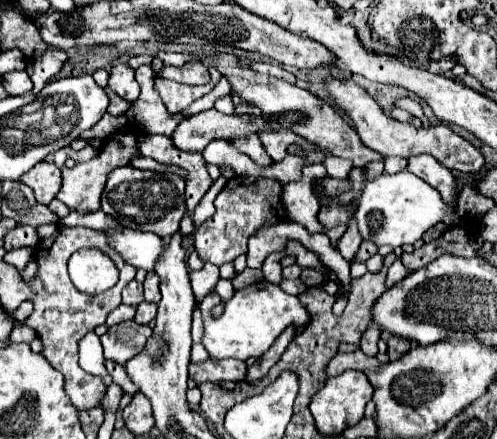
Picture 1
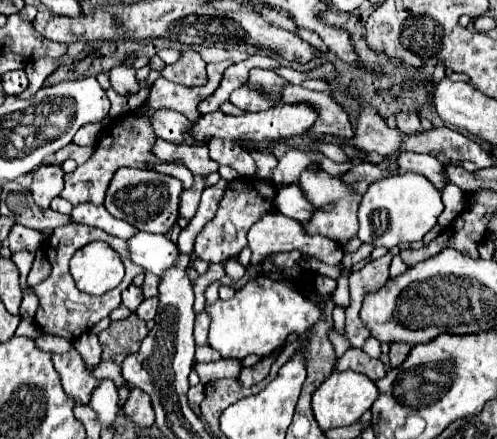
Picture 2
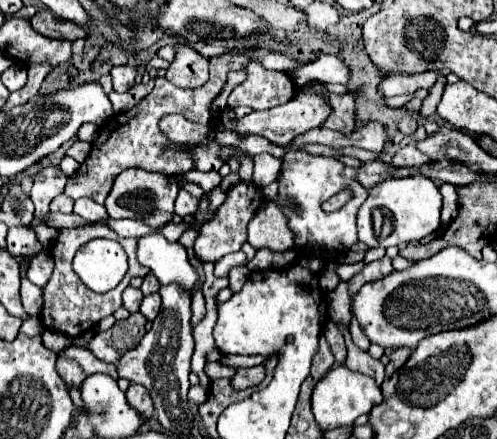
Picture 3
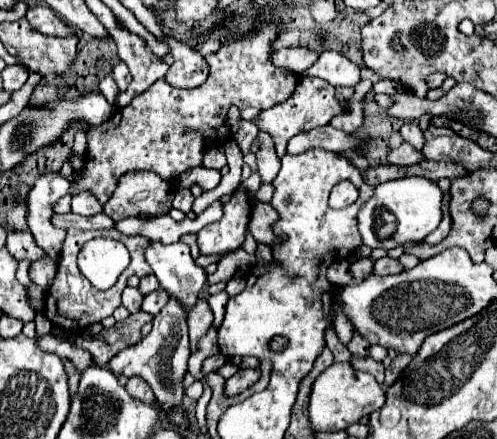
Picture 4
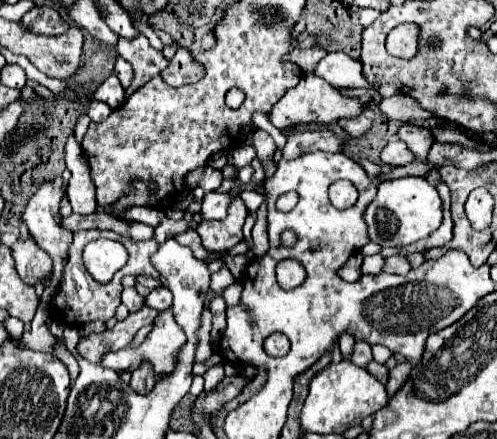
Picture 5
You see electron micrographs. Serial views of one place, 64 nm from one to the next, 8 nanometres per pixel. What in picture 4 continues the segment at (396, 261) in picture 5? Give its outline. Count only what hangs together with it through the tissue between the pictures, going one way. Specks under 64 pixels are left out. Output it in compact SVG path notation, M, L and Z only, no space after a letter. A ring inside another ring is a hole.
M384 256L384 258L376 260L374 266L372 266L372 274L380 274L380 276L392 274L392 272L402 272L402 270L404 268L400 268L400 264L396 264L396 260L390 258L390 256Z

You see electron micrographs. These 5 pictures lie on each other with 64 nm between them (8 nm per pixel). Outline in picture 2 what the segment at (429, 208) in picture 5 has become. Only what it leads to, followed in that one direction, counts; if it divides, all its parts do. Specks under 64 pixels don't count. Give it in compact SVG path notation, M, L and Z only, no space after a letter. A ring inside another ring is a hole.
M400 172L394 176L380 178L372 182L362 196L360 208L358 208L358 238L362 242L370 242L374 246L398 246L398 244L410 244L424 238L424 234L436 224L438 216L442 214L444 204L440 190L436 190L428 180L420 174L408 174Z

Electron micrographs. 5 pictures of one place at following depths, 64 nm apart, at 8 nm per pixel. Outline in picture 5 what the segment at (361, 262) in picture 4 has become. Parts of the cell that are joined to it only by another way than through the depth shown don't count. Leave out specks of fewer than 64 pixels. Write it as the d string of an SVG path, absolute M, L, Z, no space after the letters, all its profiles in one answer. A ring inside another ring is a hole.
M380 254L365 256L361 265L362 275L376 275L380 273L383 270L384 260L385 258L382 257Z

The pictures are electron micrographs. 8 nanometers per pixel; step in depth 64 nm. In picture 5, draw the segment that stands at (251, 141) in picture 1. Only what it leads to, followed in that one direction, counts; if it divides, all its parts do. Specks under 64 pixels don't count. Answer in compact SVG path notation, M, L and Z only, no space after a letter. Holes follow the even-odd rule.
M256 130L254 132L254 148L258 152L258 160L262 162L266 178L270 178L276 172L276 162L274 162L276 144L274 144L272 136L268 132L264 132L264 130Z

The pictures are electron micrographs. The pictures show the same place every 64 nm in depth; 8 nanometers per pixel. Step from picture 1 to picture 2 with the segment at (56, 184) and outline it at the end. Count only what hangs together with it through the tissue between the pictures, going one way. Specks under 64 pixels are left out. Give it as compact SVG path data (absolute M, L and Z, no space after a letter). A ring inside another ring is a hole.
M42 164L32 172L32 196L40 208L48 208L50 200L62 192L64 172L56 164Z

